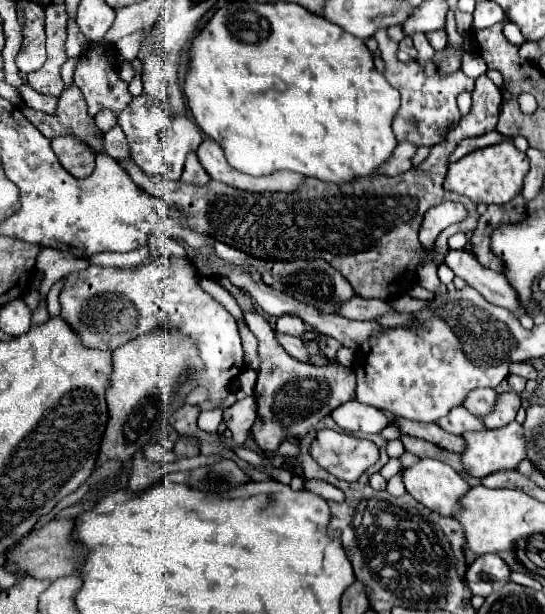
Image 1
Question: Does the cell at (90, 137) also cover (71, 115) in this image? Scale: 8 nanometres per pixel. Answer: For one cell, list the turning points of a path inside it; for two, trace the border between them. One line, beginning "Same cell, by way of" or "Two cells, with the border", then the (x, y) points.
Same cell, by way of (77, 130)

